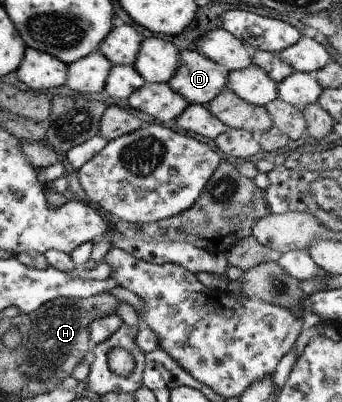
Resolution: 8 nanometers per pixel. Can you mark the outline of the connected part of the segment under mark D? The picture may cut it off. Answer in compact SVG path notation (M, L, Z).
M182 50L178 69L167 84L188 103L206 106L226 89L229 73L198 50Z

